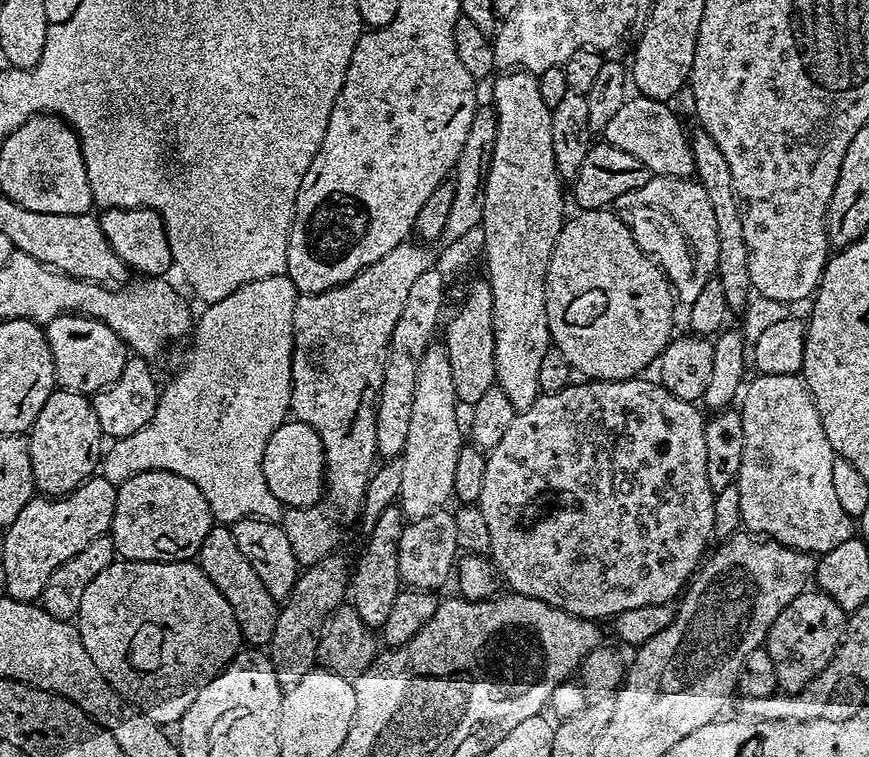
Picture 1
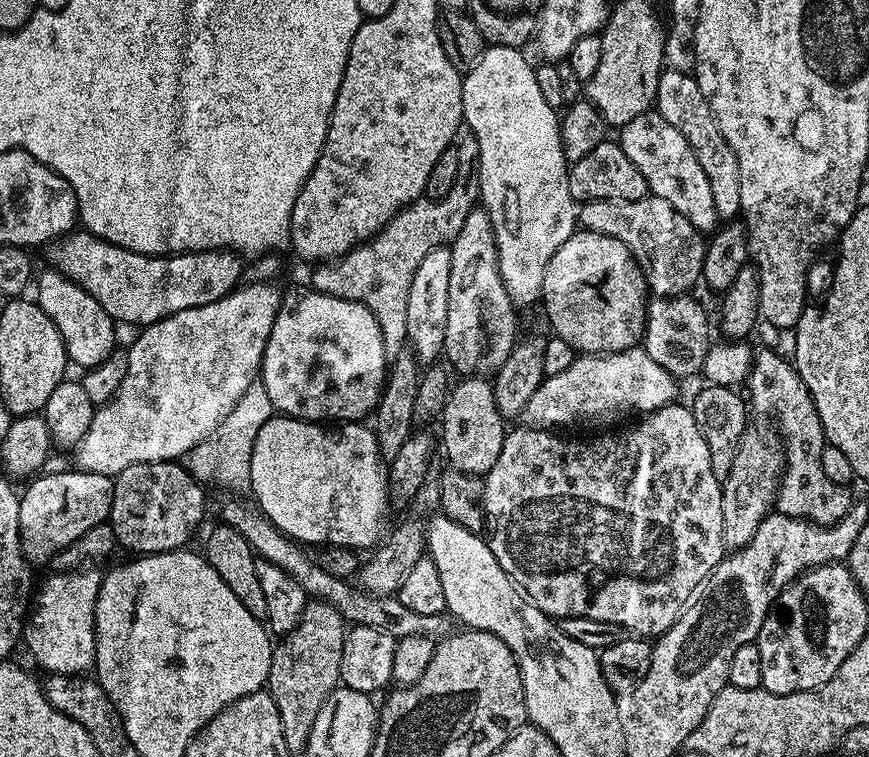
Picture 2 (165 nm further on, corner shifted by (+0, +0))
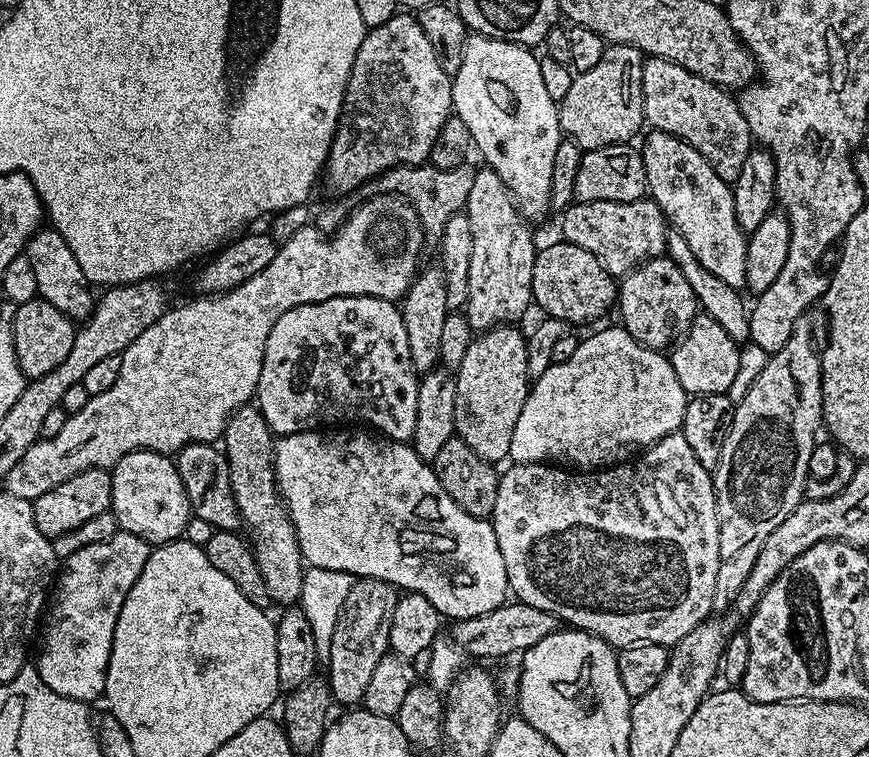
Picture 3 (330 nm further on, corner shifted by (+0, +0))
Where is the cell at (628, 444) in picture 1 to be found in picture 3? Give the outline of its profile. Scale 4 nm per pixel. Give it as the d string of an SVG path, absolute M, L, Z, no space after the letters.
M683 431L672 432L666 438L659 440L657 444L649 444L637 456L640 457L630 461L629 464L620 462L615 466L605 467L595 474L588 470L569 470L564 466L553 466L548 462L513 463L512 468L499 473L497 497L490 517L490 523L498 542L498 550L502 550L502 562L506 562L511 595L517 601L549 611L573 629L590 632L594 636L603 636L606 643L612 645L616 650L628 648L632 644L671 646L682 638L686 638L686 634L690 634L694 626L708 619L712 612L714 582L718 579L718 566L720 565L718 558L720 523L718 522L714 476L706 470L706 466L702 466L702 462L698 462L698 458L694 458L694 450L690 450L690 442L686 442Z

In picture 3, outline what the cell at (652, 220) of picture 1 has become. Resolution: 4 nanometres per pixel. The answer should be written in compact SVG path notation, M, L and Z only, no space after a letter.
M651 198L634 202L573 202L563 209L561 216L564 216L560 220L560 232L564 235L561 237L569 244L582 246L582 250L590 250L614 278L623 277L655 256L665 255L670 225L664 218L664 211Z

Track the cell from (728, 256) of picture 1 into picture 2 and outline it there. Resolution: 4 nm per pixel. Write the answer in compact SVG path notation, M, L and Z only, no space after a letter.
M669 67L661 71L658 78L658 90L654 101L655 111L660 113L686 142L690 142L690 150L694 150L694 158L698 158L702 170L706 170L706 178L710 178L710 190L714 193L714 210L717 217L724 222L732 222L741 215L742 178L738 178L738 158L734 158L734 150L730 150L730 142L722 138L722 130L718 130L718 122L710 110L710 102L698 90L695 75L679 72Z

